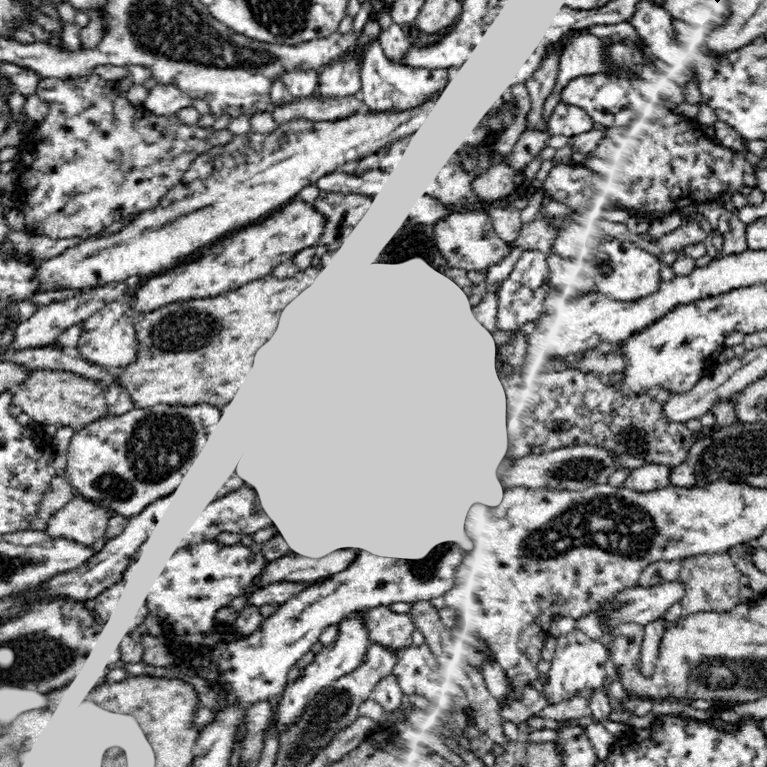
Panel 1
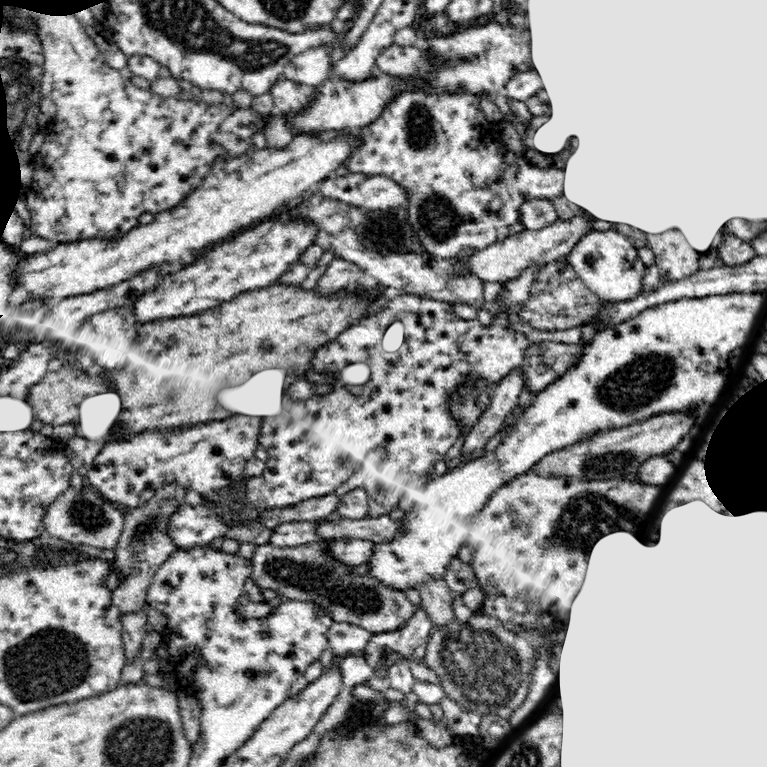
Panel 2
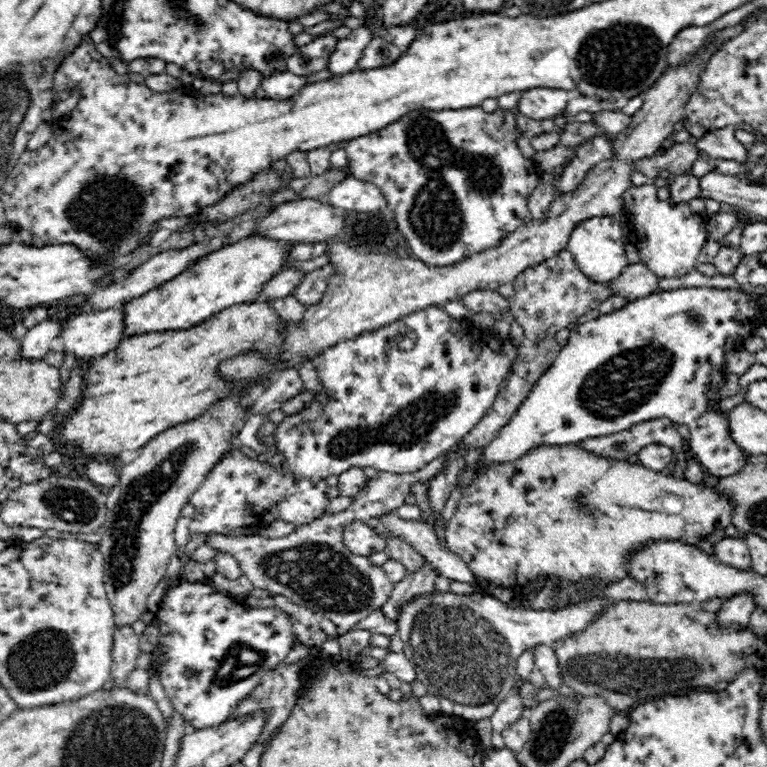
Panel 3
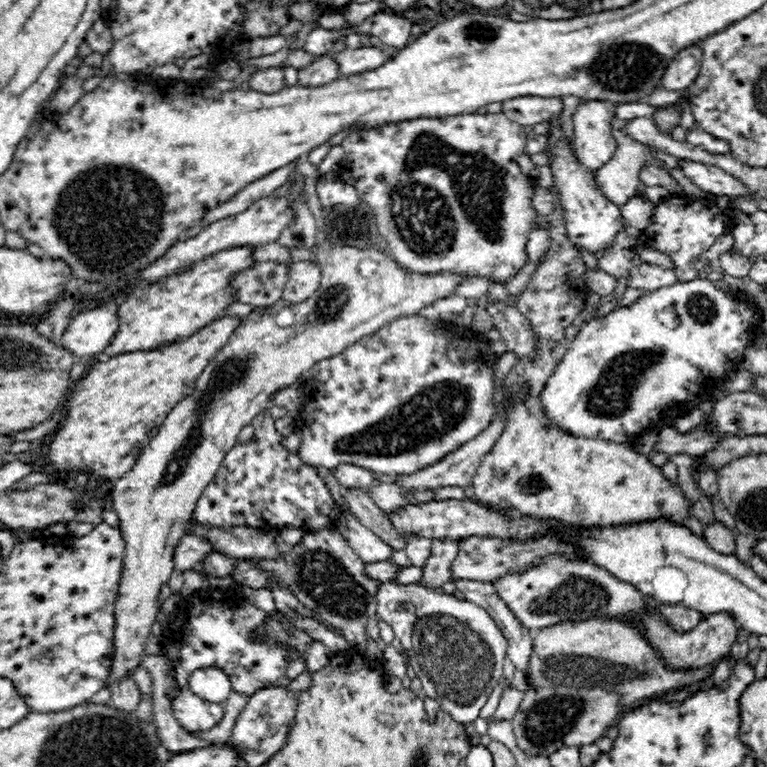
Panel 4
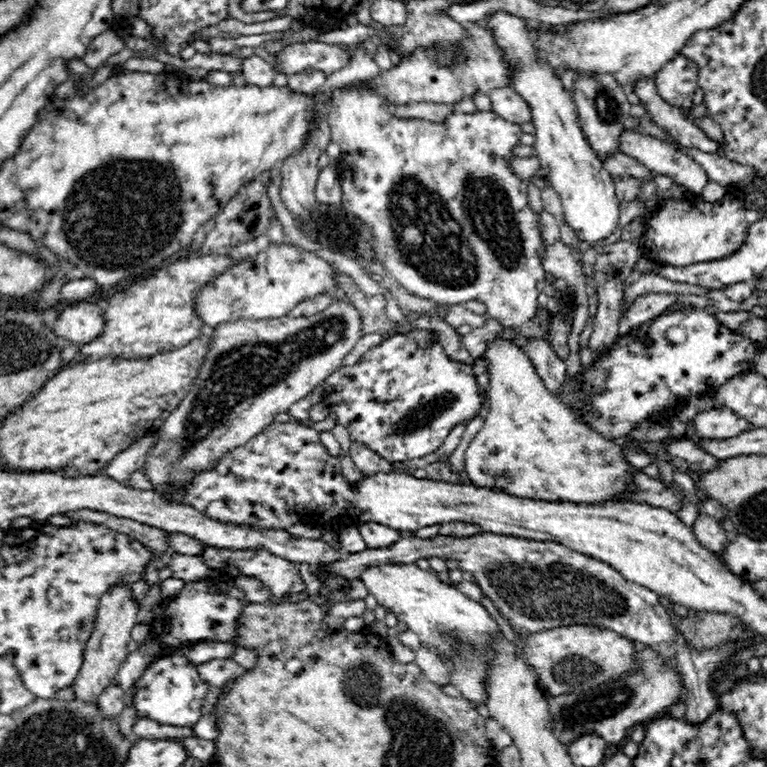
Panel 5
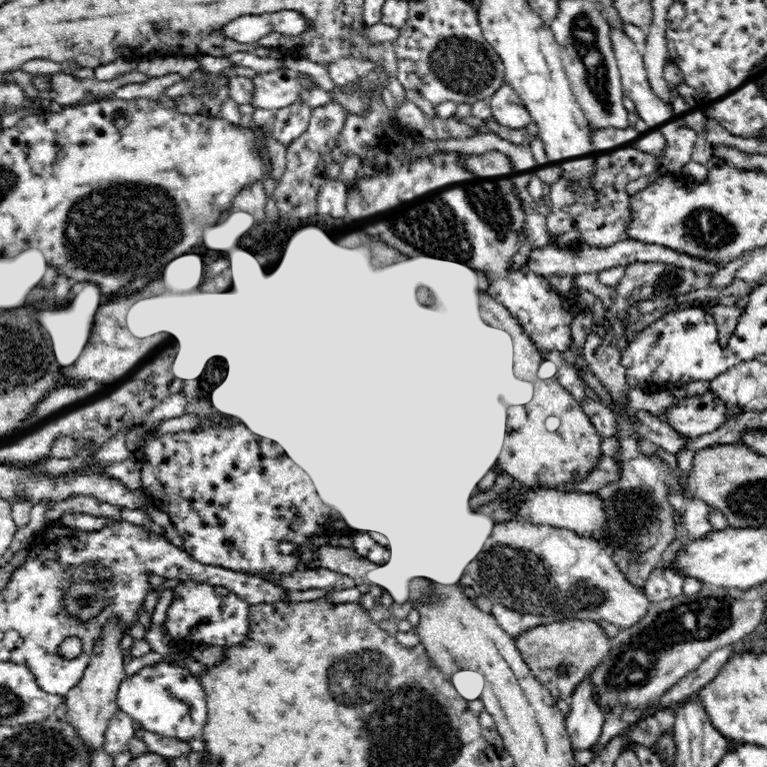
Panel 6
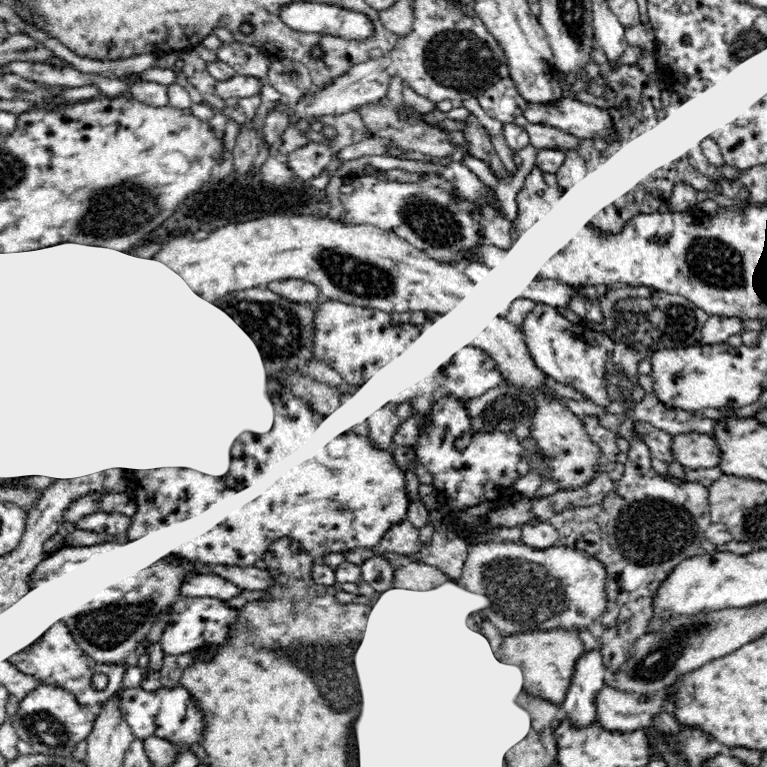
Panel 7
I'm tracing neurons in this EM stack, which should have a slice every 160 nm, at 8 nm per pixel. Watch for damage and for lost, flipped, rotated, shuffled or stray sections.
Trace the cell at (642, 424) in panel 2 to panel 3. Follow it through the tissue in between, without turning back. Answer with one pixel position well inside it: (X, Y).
(620, 446)

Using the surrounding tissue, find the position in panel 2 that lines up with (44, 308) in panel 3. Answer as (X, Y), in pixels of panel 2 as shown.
(39, 308)

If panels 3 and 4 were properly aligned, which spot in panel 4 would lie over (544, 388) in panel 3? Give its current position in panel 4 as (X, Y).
(546, 390)

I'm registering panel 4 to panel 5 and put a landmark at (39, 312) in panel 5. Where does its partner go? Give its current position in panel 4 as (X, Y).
(39, 317)

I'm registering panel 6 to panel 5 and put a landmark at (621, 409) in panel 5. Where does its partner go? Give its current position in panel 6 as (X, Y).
(619, 398)

